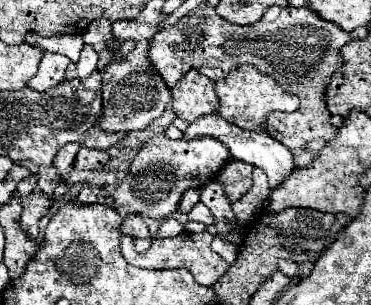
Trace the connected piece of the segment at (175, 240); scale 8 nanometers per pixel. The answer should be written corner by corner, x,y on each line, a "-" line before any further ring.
204,230
204,232
198,232
198,234
182,232
182,234
170,236
170,238
156,238
154,244
146,252
136,252
134,246
132,246
130,236
122,236
120,246
122,246
122,256
136,268
156,268
156,270
188,268
198,284
214,286
224,276
224,272
228,270
228,262
210,248
210,242
212,242
212,234
208,234

